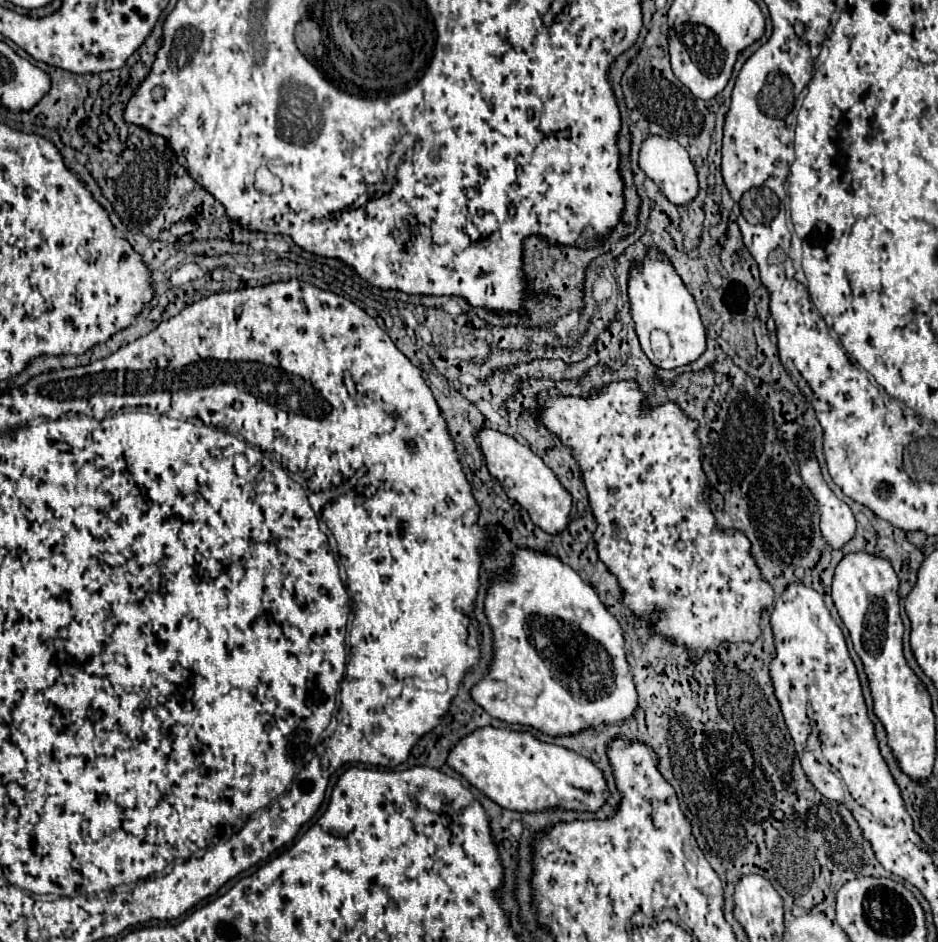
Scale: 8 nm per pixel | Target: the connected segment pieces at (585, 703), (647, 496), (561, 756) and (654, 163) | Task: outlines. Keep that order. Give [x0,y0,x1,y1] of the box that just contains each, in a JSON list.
[[471,549,637,737],[541,383,773,655],[447,729,611,813],[639,135,699,207]]

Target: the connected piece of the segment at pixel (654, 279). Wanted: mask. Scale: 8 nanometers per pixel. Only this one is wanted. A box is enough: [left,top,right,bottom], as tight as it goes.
[629,249,705,369]

